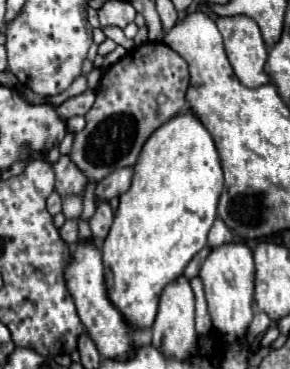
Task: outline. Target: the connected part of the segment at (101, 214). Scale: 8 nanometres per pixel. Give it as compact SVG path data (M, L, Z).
M99 203L99 205L97 205L97 211L95 211L95 215L93 215L93 219L89 221L91 231L93 231L93 237L99 239L99 241L103 241L103 239L107 237L107 233L109 233L109 227L111 227L113 219L114 213L111 211L109 203Z

